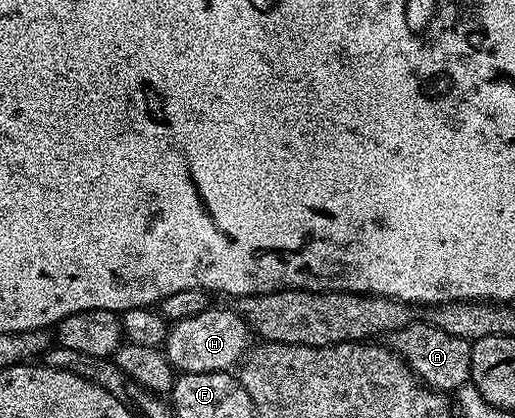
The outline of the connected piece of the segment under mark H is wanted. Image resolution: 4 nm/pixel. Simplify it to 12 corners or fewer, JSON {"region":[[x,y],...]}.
{"region":[[213,305],[172,324],[163,350],[181,373],[232,372],[251,332]]}

